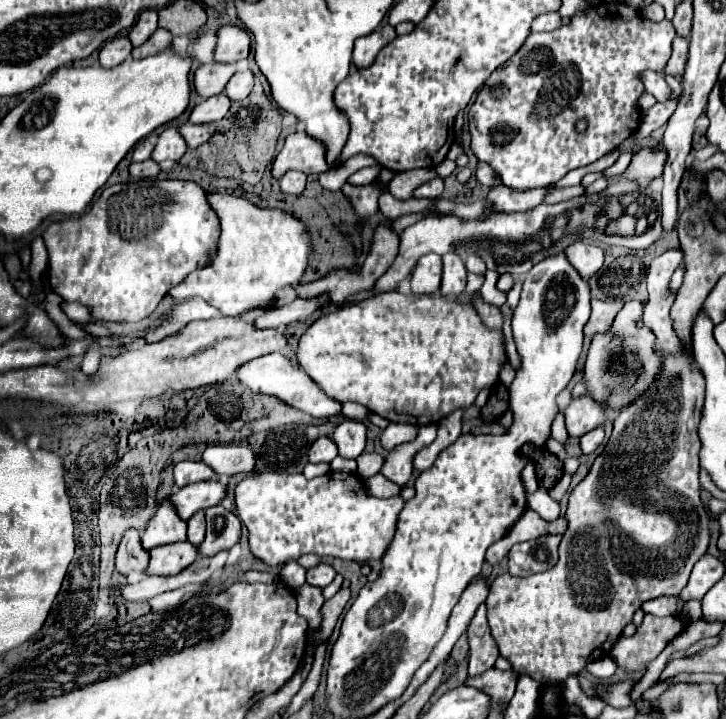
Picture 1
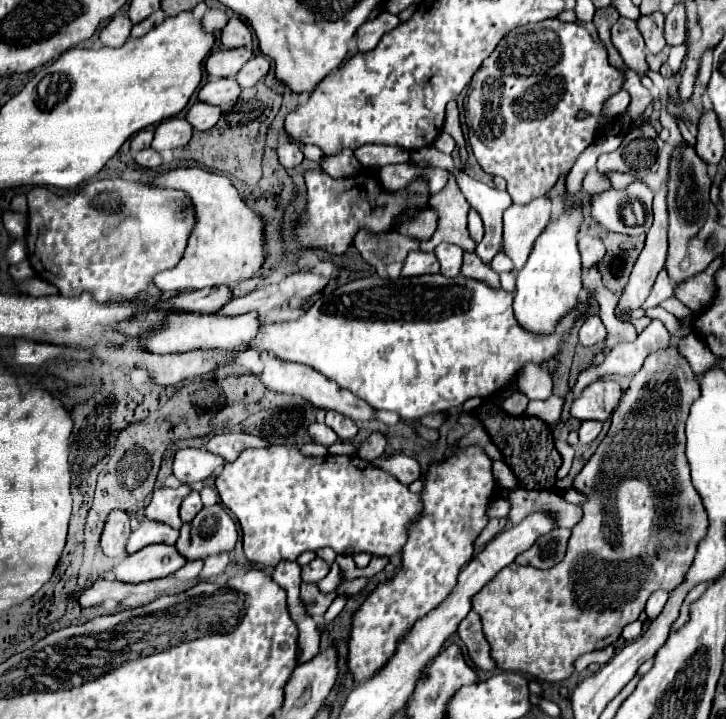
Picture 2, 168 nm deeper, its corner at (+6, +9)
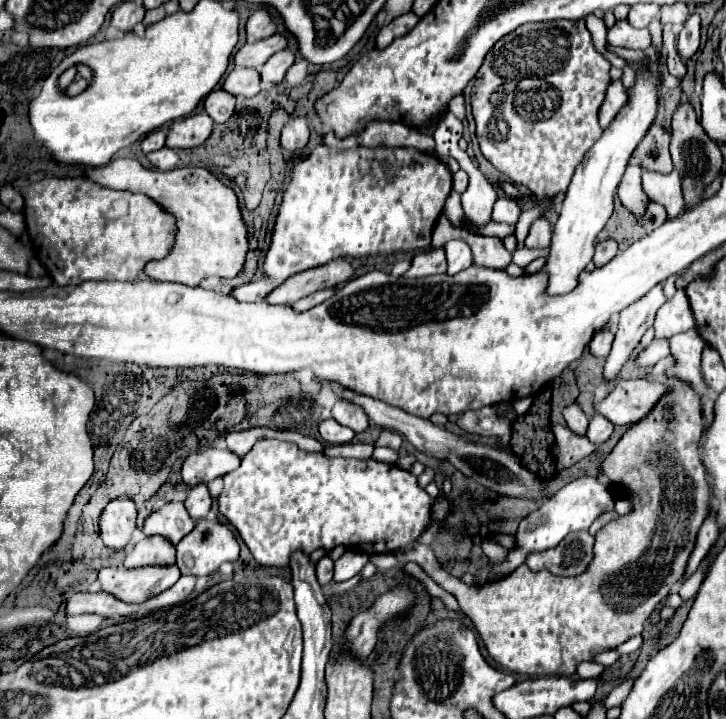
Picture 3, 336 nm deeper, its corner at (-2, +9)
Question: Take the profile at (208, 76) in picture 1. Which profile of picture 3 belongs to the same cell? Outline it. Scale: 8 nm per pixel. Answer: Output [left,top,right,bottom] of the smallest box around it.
[234,34,288,68]

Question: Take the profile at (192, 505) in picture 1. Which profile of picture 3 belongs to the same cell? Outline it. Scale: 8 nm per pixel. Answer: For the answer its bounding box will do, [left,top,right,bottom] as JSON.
[144,502,196,546]

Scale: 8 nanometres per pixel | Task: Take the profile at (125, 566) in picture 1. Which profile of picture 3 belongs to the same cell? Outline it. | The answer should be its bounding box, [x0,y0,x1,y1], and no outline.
[98,496,136,548]

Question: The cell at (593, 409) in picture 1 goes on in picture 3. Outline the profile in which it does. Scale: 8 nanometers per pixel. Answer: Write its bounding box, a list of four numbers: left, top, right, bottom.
[596,378,668,424]

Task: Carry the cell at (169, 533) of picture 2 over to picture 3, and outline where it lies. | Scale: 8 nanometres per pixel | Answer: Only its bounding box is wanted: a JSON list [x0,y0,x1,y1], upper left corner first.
[124,538,176,568]

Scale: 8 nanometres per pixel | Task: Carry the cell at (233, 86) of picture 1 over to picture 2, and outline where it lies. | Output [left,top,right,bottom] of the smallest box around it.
[236,56,270,88]

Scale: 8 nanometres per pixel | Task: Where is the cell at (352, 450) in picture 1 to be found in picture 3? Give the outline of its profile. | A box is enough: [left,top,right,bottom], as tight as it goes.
[332,400,368,432]

